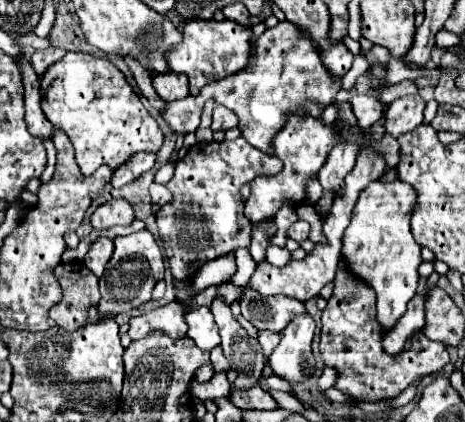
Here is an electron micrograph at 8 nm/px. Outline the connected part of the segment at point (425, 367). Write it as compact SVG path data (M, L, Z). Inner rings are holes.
M343 261L339 263L335 275L335 291L327 303L327 309L321 315L321 355L327 367L335 367L339 371L335 387L343 393L353 395L363 401L379 401L393 399L403 393L417 379L439 373L441 367L449 363L449 353L443 343L431 341L425 335L415 337L411 349L401 355L387 355L381 347L383 335L379 333L379 323L375 321L375 293L363 285L357 277L347 273Z

